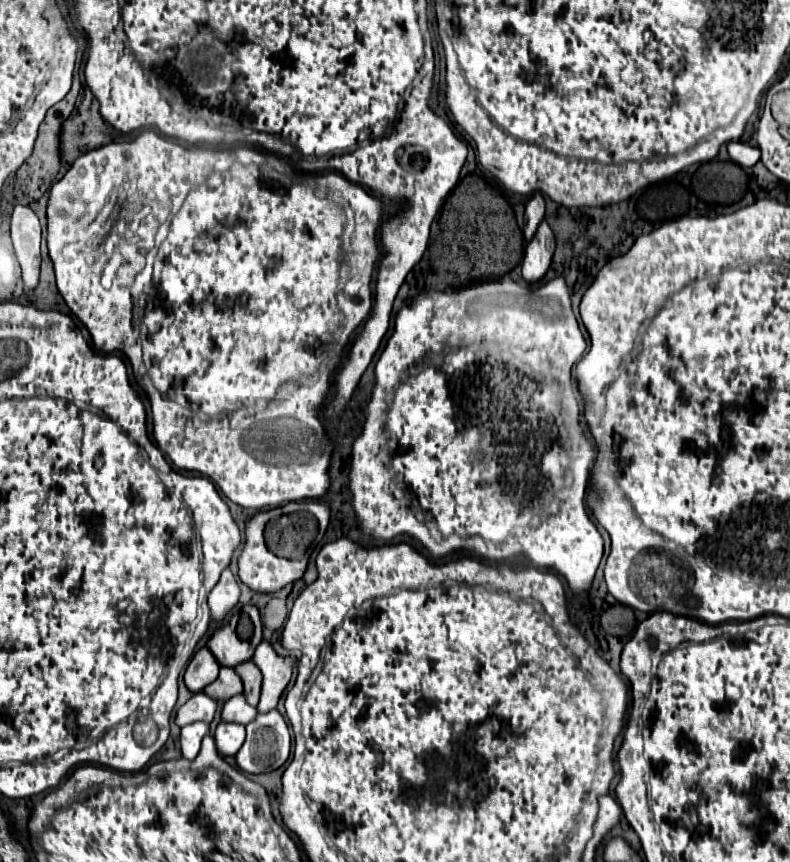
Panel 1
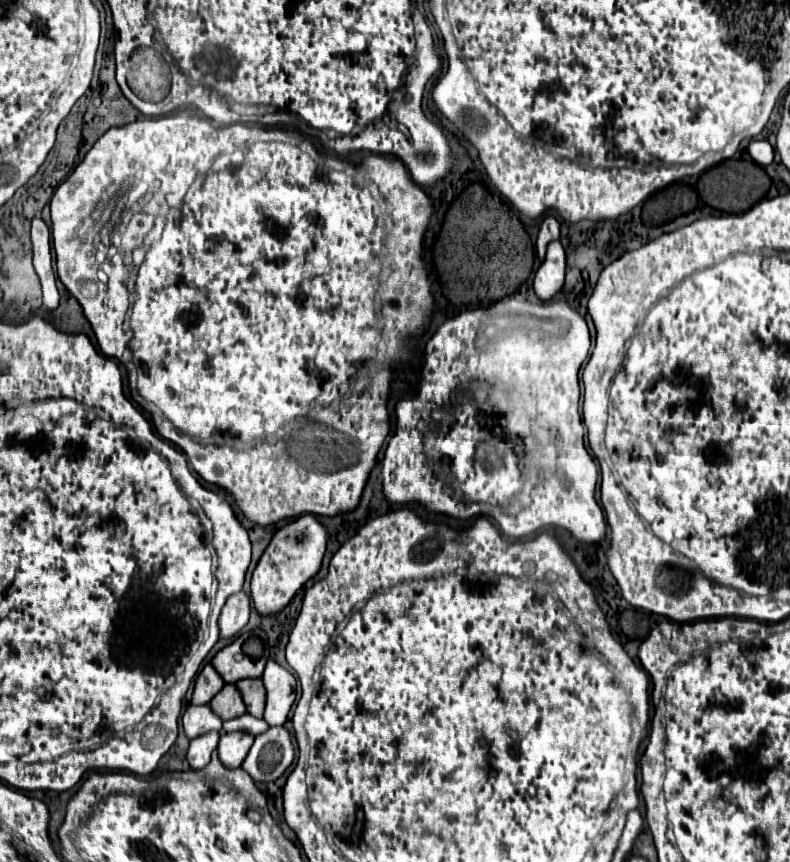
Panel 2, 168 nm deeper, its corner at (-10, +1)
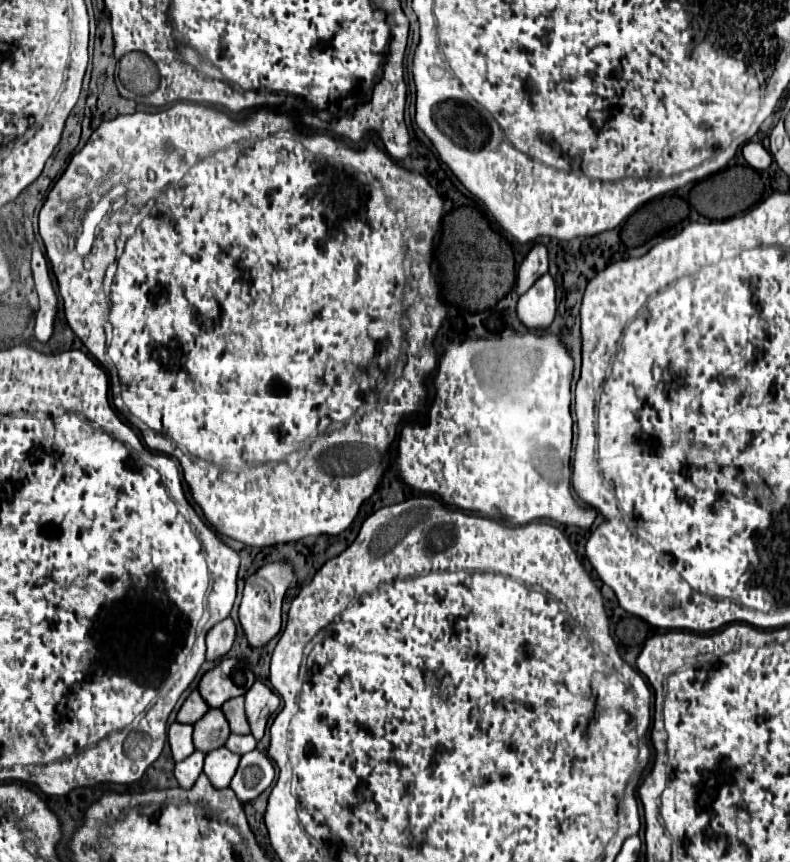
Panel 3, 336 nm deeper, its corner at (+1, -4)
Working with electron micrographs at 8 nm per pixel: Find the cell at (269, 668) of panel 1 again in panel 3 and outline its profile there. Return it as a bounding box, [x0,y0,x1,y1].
[245,680,281,740]

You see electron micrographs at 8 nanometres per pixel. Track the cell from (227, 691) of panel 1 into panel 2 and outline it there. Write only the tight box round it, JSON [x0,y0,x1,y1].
[210,685,246,721]

